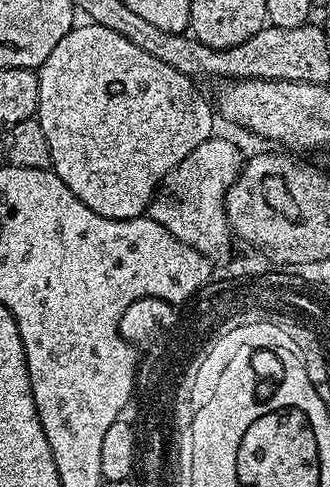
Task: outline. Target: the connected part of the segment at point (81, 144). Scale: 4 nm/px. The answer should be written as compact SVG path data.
M92 21L84 23L84 27L75 25L71 28L71 31L65 37L62 37L61 41L58 41L57 47L49 53L48 59L38 68L39 109L37 118L42 131L45 133L45 141L49 141L51 167L55 174L61 177L61 181L65 181L65 185L72 193L81 201L85 201L85 205L89 205L89 209L93 209L93 213L97 213L101 217L138 219L150 208L151 198L158 191L160 181L174 167L181 165L181 161L185 161L185 157L189 157L189 153L193 153L193 149L197 149L197 145L201 145L201 141L212 138L214 131L211 130L215 127L217 115L209 102L208 96L206 99L195 88L197 83L194 78L178 72L172 65L159 61L157 57L150 56L149 53L145 53L144 49L139 49L137 45L133 45L132 41L127 41L119 33Z

